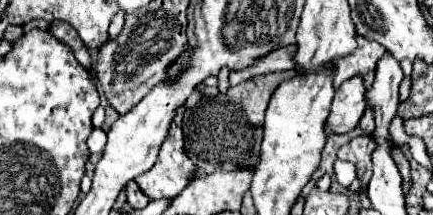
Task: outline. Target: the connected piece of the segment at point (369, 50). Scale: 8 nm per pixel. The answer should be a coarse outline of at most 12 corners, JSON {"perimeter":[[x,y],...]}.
{"perimeter":[[358,36],[356,52],[336,62],[334,88],[360,74],[374,84],[376,64],[388,50]]}

